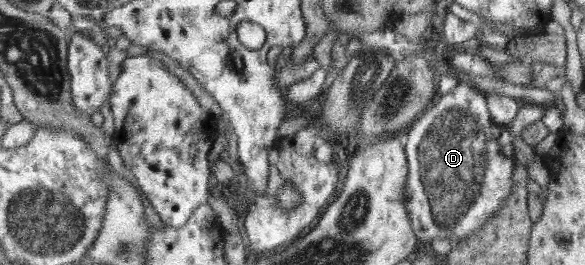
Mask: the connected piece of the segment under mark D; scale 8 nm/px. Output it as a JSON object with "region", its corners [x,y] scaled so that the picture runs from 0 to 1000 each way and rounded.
{"region":[[[790,309],[776,347],[745,366],[740,404],[704,468],[692,547],[699,596],[692,755],[715,898],[793,906],[827,860],[860,789],[879,706],[875,675],[885,608],[880,521],[896,506],[899,475],[926,453],[930,400],[933,392],[896,389],[879,457],[856,472],[843,457],[831,351],[802,309]]]}

